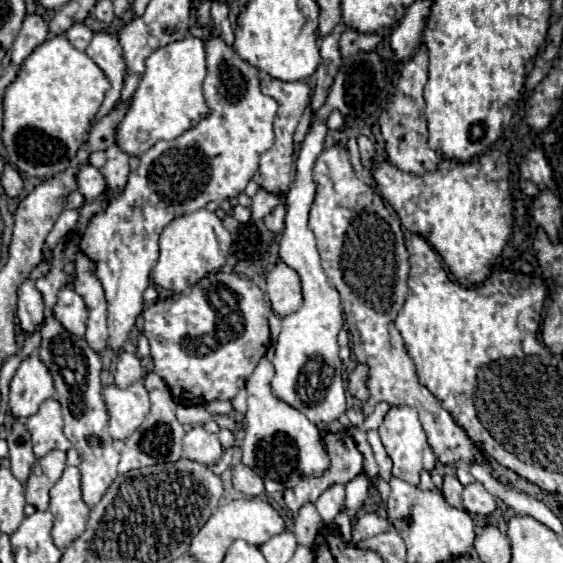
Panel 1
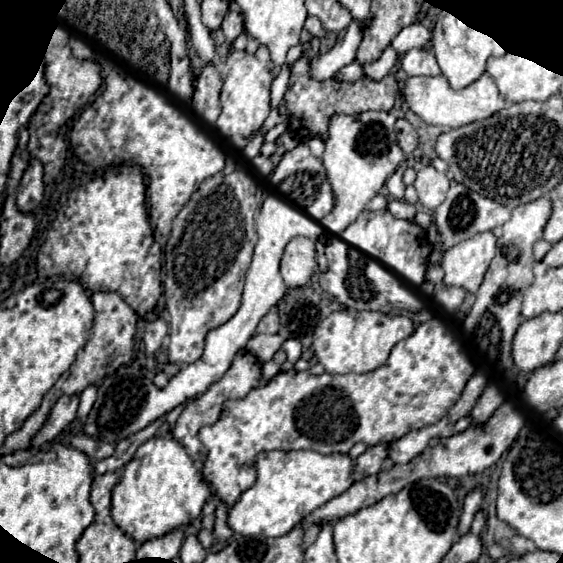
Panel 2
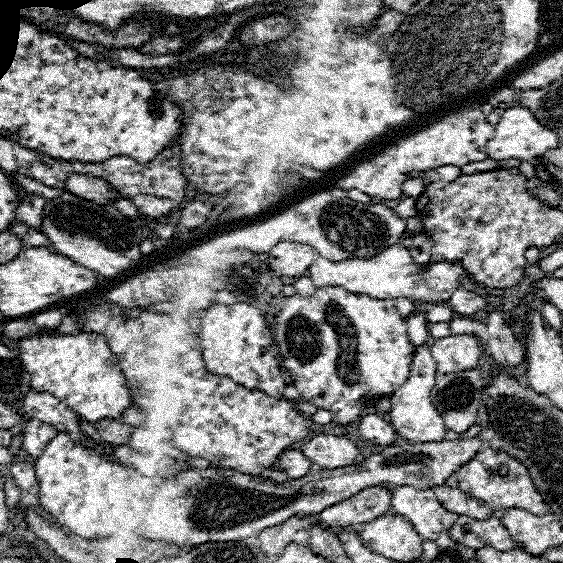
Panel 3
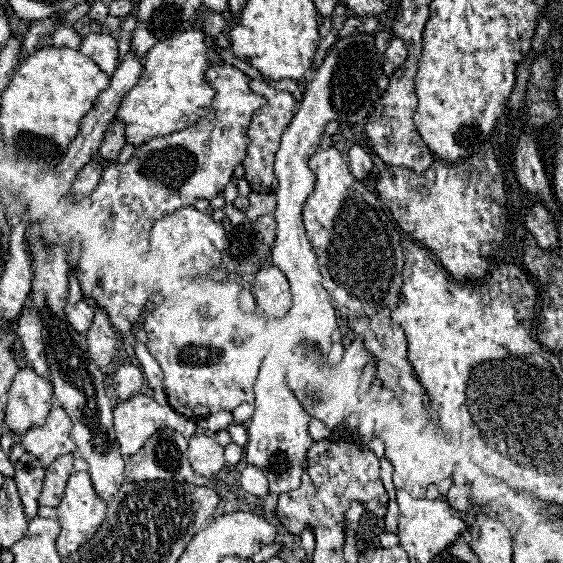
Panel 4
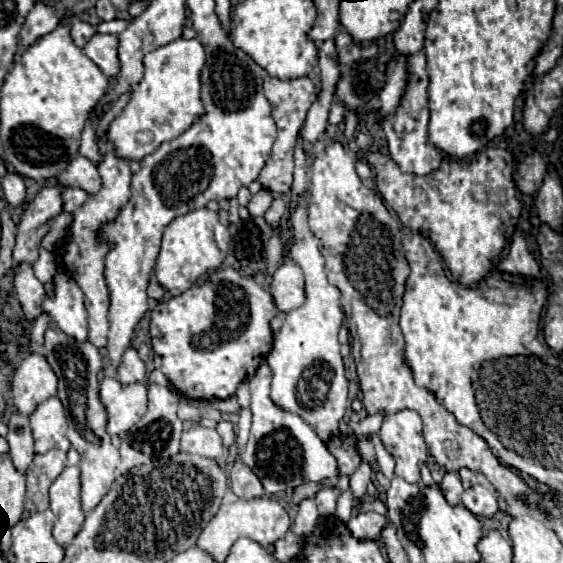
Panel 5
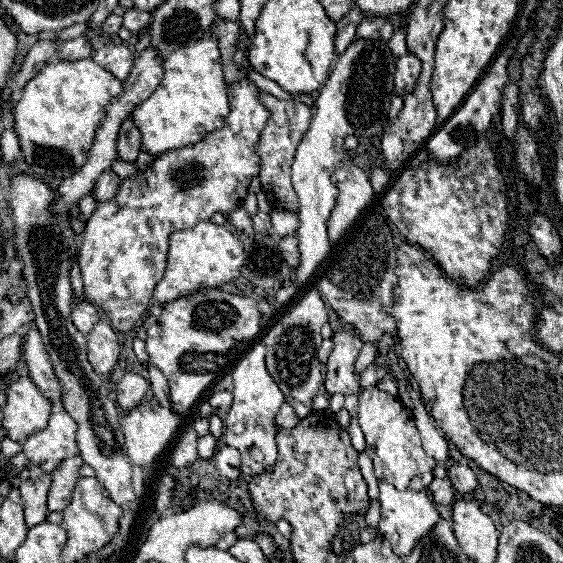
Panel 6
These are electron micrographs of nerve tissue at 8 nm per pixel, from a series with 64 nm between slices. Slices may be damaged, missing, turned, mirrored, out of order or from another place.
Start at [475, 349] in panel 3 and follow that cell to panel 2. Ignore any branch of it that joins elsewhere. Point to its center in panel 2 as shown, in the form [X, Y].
[432, 186]

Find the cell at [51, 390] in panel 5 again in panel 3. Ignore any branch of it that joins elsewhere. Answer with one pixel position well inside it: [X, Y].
[393, 536]

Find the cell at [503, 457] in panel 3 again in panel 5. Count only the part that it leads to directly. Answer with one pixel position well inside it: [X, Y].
[65, 493]

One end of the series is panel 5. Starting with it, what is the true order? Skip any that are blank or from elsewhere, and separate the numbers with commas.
5, 1, 2, 4, 6, 3

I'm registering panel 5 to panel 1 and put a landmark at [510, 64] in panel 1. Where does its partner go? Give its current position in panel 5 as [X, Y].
[510, 64]

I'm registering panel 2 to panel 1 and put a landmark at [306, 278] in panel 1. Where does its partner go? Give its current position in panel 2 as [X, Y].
[270, 259]

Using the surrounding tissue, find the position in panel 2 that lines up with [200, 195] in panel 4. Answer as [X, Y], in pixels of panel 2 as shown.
[315, 379]

